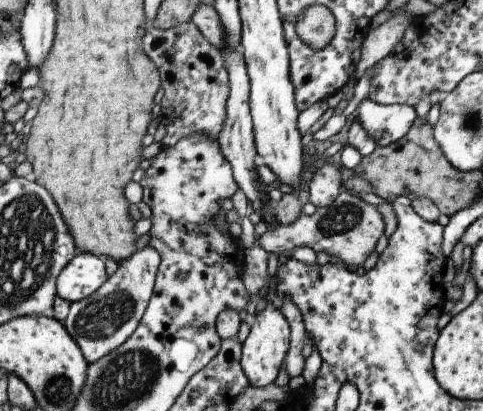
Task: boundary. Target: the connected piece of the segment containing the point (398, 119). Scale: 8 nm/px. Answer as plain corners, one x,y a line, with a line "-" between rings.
368,98
355,108
356,119
375,147
383,148
397,142
412,125
416,116
414,108
406,104
383,106

